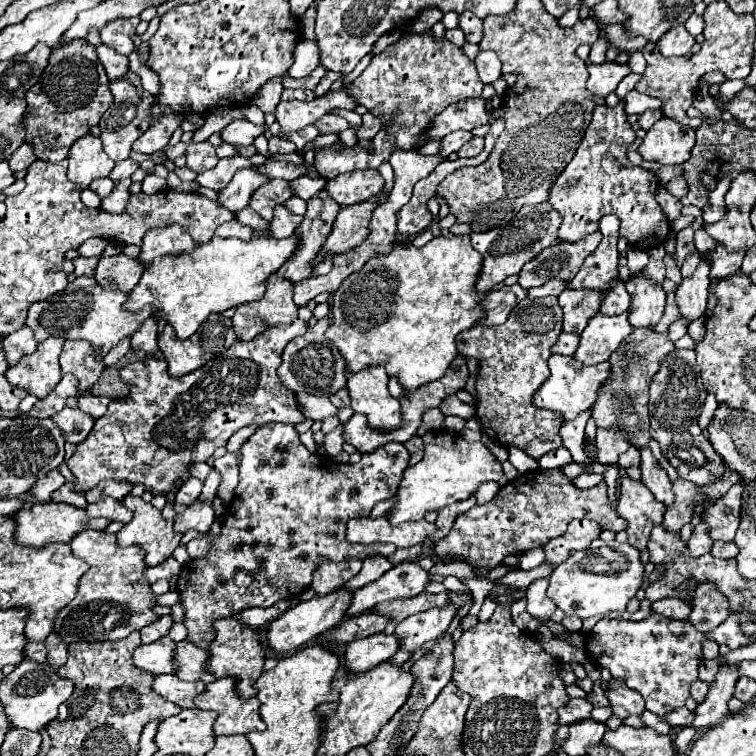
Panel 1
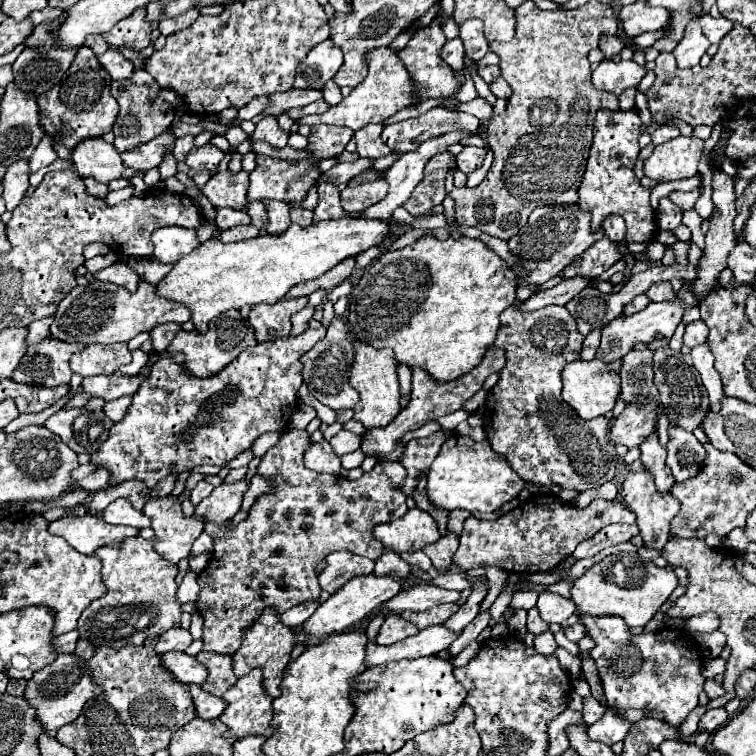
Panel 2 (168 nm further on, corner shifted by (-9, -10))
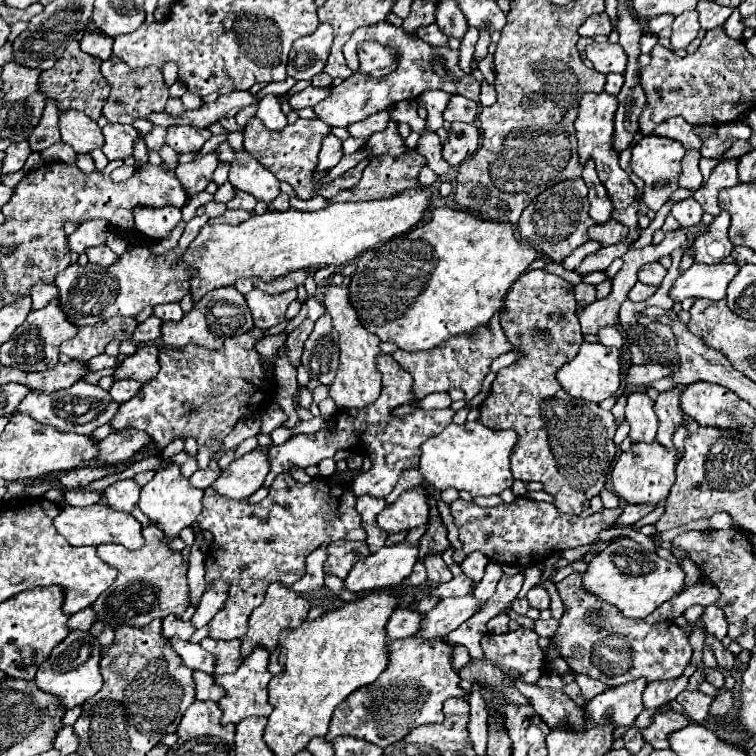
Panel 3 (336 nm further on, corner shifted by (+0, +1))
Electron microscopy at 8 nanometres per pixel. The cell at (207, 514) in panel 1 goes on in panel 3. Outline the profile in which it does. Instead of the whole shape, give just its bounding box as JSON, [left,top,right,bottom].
[211,446,269,500]

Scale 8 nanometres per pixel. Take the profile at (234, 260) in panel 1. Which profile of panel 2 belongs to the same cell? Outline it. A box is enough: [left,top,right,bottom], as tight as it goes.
[156,217,394,333]

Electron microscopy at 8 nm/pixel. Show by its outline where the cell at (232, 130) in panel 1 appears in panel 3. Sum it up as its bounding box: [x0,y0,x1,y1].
[257,94,287,130]

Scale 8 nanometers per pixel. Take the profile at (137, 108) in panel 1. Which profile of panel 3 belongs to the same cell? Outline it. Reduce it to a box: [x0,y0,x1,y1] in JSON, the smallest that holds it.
[101,56,167,124]

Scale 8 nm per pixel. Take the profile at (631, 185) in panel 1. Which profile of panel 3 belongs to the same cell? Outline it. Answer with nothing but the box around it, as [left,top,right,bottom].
[575,92,637,208]

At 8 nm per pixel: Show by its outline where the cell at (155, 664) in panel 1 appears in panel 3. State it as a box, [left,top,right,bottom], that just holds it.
[171,638,215,674]

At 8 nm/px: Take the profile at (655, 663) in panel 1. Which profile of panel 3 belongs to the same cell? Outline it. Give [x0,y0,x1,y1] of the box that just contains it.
[553,572,693,688]

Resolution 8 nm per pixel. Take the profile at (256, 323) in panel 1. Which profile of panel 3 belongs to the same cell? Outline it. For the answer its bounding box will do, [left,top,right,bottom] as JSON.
[247,290,297,328]

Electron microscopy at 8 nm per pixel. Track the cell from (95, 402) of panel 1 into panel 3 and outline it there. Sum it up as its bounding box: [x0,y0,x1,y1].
[109,380,143,404]

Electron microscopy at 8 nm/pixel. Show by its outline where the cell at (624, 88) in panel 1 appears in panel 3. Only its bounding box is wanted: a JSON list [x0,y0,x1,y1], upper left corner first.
[605,74,623,96]

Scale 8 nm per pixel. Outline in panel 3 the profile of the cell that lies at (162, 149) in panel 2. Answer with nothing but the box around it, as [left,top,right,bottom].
[103,124,139,160]

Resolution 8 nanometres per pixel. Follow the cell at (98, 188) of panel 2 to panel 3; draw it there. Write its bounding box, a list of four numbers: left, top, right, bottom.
[41,144,75,164]

